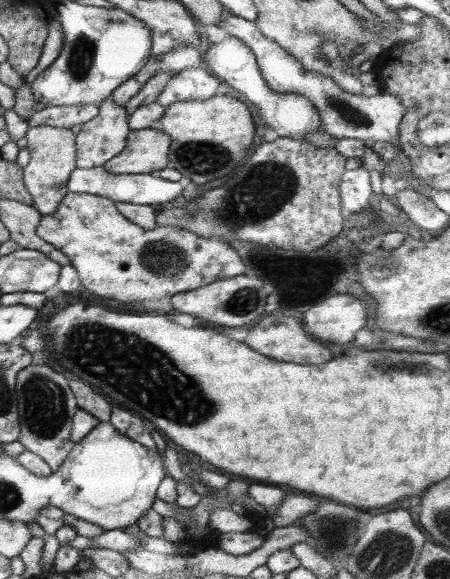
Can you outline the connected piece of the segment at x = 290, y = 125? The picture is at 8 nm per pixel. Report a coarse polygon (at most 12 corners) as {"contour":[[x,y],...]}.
{"contour":[[205,42],[209,71],[245,94],[279,136],[322,130],[304,95],[274,93],[254,53]]}

